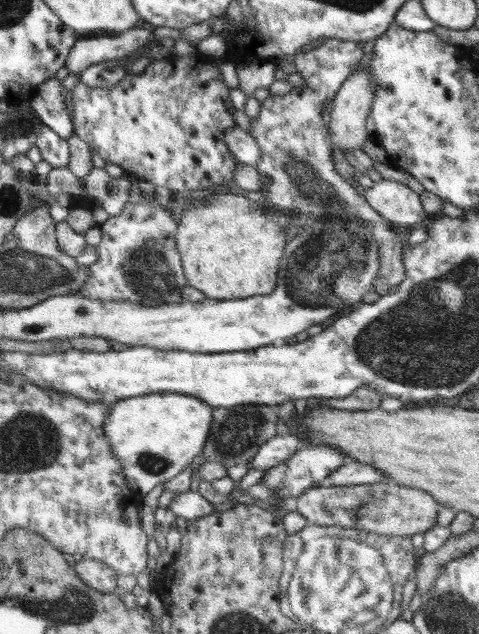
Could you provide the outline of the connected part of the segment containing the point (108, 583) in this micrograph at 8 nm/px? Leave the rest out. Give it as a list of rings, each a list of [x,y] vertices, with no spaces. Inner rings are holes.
[[[83,559],[73,565],[74,572],[83,583],[102,593],[114,593],[117,588],[116,571],[104,562],[93,559]]]

